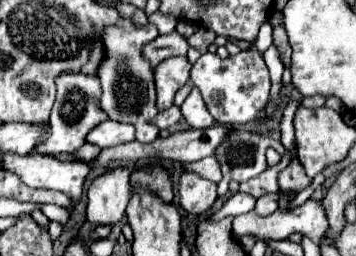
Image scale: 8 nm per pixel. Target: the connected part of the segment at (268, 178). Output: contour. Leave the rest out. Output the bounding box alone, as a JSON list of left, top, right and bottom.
[243,152,293,199]

